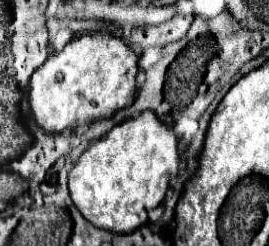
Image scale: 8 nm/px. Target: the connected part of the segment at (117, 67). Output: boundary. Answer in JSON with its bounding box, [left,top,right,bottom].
[29,31,139,133]

